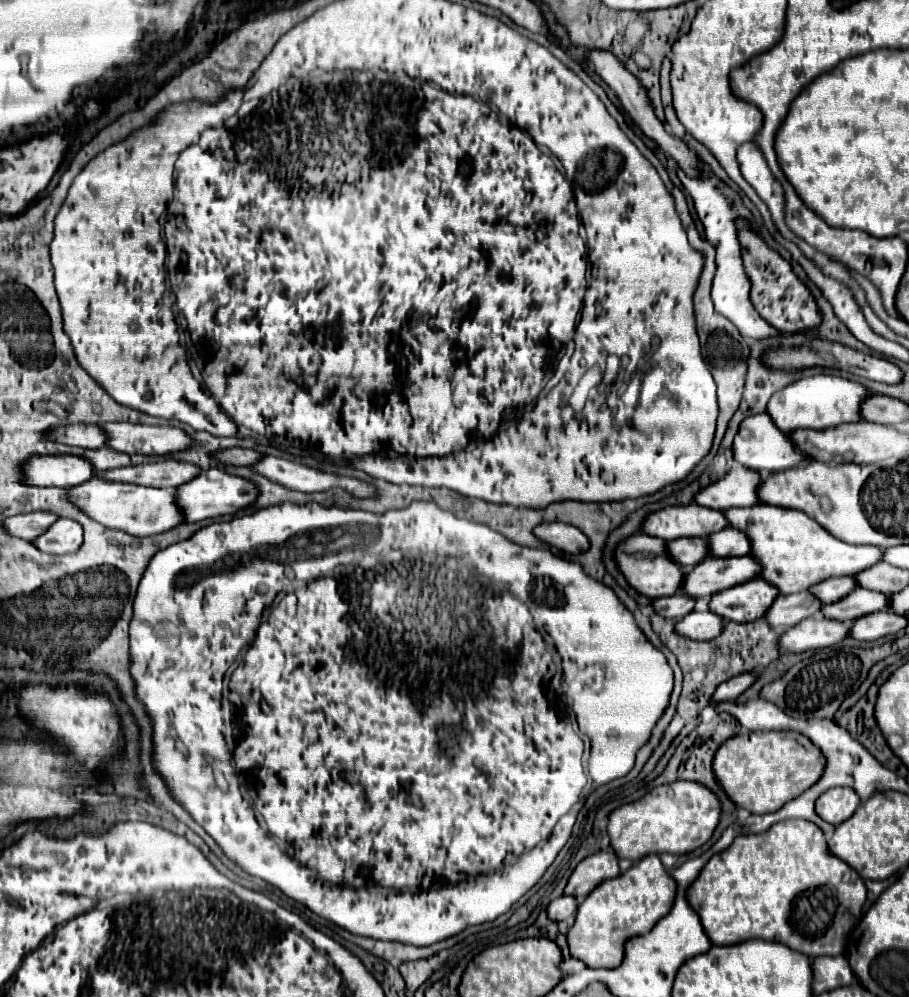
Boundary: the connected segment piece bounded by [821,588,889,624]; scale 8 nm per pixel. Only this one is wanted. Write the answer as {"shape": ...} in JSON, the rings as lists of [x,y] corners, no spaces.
{"shape":[[[855,588],[853,592],[849,592],[849,596],[837,600],[833,604],[823,604],[821,614],[831,618],[831,620],[837,620],[841,624],[849,624],[857,616],[887,608],[887,604],[889,604],[889,598],[885,594],[881,594],[881,592]]]}

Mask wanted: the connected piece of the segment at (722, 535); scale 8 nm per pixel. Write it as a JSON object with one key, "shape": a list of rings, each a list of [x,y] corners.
{"shape":[[[723,528],[707,538],[707,548],[711,556],[731,558],[731,556],[747,556],[749,554],[749,540],[745,534],[737,532],[735,528]]]}

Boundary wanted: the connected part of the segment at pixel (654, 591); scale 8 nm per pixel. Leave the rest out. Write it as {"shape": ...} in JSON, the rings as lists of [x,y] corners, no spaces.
{"shape":[[[633,534],[625,540],[621,540],[615,548],[615,562],[619,572],[625,576],[631,588],[635,588],[639,594],[649,598],[661,598],[661,596],[673,596],[683,580],[681,568],[669,560],[665,552],[665,540],[649,538],[645,534]]]}

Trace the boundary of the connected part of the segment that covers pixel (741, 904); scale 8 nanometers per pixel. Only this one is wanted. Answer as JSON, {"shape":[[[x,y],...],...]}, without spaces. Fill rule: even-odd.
{"shape":[[[783,820],[773,824],[767,832],[737,836],[727,850],[715,854],[687,888],[687,902],[699,914],[703,930],[715,946],[761,938],[817,958],[841,952],[847,934],[863,916],[865,894],[867,890],[861,876],[829,852],[825,836],[815,824],[807,820]]]}

